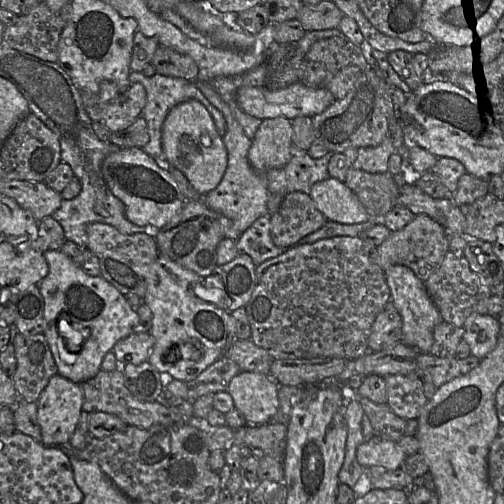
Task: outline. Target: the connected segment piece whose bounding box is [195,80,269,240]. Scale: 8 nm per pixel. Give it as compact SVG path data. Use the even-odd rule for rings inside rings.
M195 81L195 83L204 93L206 99L220 110L226 120L226 131L219 134L227 150L227 166L220 183L214 190L204 195L203 202L226 219L224 238L236 240L256 219L268 216L269 191L266 174L257 172L249 163L248 152L253 139L246 135L241 124L233 116L235 99L230 102L226 101L216 89L205 81Z

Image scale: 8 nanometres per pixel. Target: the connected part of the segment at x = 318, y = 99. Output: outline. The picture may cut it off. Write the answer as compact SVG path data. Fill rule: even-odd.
M303 82L293 83L283 89L272 90L265 87L241 87L236 92L236 102L246 114L264 119L283 117L292 120L296 117L313 117L326 110L335 96L325 88L312 88Z

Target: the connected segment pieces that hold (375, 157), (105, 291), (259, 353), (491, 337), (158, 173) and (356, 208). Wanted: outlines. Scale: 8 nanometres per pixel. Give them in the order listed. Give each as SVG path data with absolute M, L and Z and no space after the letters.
M388 134L379 145L358 149L357 158L351 167L369 173L386 173L389 158L395 152L393 140Z
M47 250L44 256L49 272L38 284L45 301L46 328L43 334L58 374L80 384L99 373L104 356L119 340L140 328L140 319L125 296L101 276L85 274L60 250Z
M236 339L227 349L224 357L234 361L241 371L258 372L269 376L274 358L251 340Z
M489 314L470 315L463 328L462 341L469 345L471 355L484 358L496 346L500 331L498 317Z
M139 147L117 148L105 158L101 171L110 191L124 204L127 219L137 226L161 228L181 211L187 201L172 174L160 168Z
M327 178L308 192L328 221L358 224L373 220L357 195L342 181Z

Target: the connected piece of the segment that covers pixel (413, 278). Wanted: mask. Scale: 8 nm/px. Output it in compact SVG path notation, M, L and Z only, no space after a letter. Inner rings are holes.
M392 265L384 274L391 292L391 302L402 318L402 341L420 353L429 354L434 341L434 329L443 319L430 298L424 281L403 265Z

